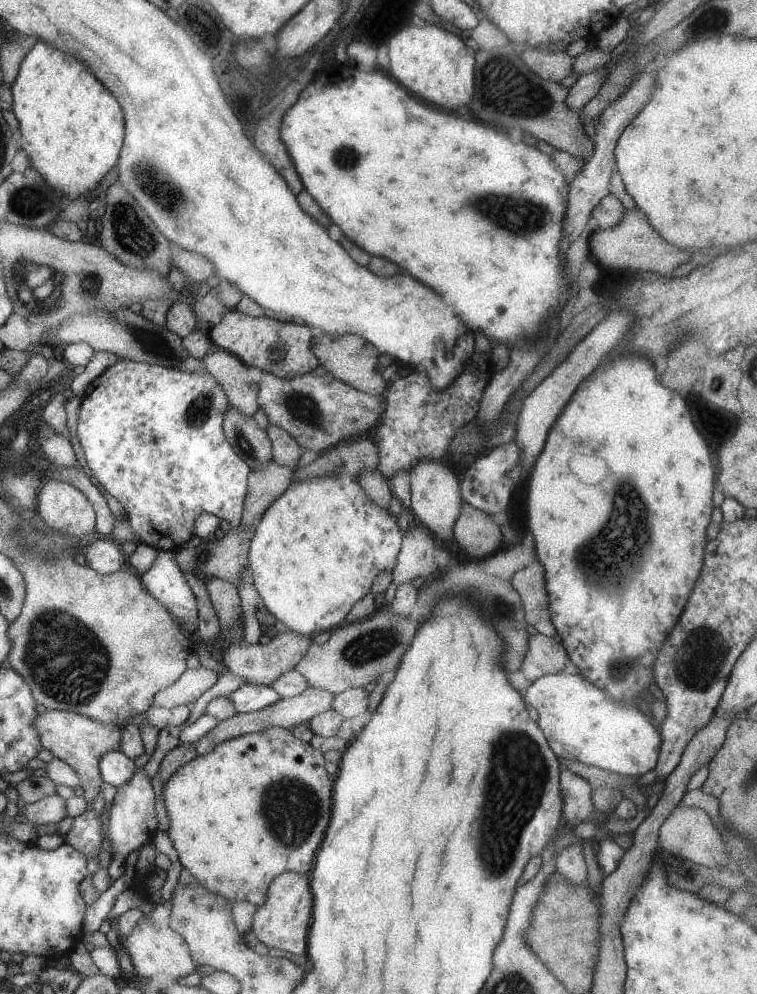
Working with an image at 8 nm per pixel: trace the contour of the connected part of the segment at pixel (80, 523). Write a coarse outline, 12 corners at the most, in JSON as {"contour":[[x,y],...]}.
{"contour":[[44,481],[34,508],[70,537],[95,528],[92,504],[67,483]]}

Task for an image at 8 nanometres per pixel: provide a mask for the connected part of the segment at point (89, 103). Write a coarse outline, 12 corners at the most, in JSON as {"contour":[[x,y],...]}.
{"contour":[[41,40],[10,91],[15,138],[65,202],[115,166],[124,114]]}

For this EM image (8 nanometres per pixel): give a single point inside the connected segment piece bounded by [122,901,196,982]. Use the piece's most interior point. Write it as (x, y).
(153, 946)

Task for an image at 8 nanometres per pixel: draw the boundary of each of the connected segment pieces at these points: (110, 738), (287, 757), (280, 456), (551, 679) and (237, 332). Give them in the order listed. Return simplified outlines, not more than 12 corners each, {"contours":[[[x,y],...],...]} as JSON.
{"contours":[[[45,709],[42,748],[75,771],[86,810],[103,781],[98,760],[119,751],[121,727]],[[290,729],[218,742],[162,786],[210,893],[256,907],[309,874],[324,755]],[[268,424],[271,460],[294,470],[303,452],[286,430]],[[579,673],[522,700],[556,757],[652,772],[662,741]],[[225,310],[212,348],[282,379],[319,365],[309,327]]]}

